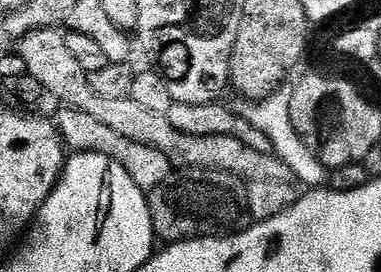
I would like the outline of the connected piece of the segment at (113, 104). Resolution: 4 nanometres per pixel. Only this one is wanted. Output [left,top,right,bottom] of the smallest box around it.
[17,29,291,184]

